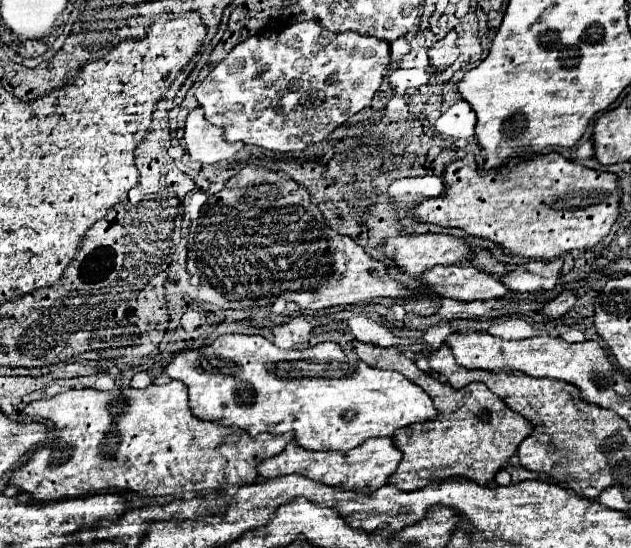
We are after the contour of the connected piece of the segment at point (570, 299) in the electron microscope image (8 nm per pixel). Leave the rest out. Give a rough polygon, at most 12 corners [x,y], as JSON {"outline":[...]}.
{"outline":[[562,291],[542,307],[548,317],[562,317],[576,305],[576,291]]}

